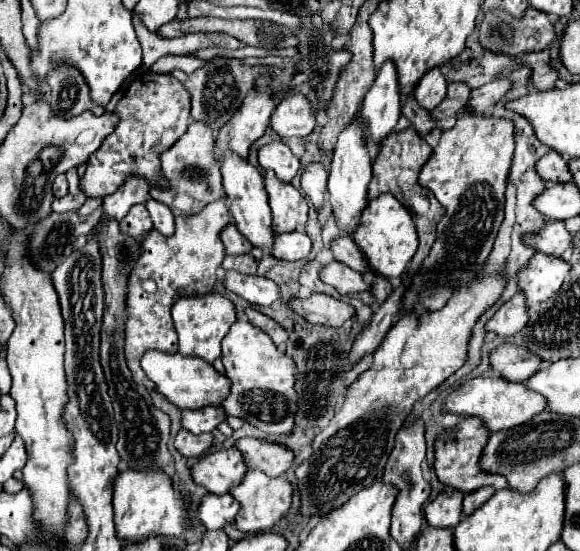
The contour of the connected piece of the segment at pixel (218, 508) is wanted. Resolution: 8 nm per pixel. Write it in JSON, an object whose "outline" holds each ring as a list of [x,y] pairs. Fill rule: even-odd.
{"outline":[[[206,493],[198,505],[198,517],[206,529],[222,529],[234,523],[238,509],[240,509],[238,501],[234,501],[230,493],[226,495]]]}

